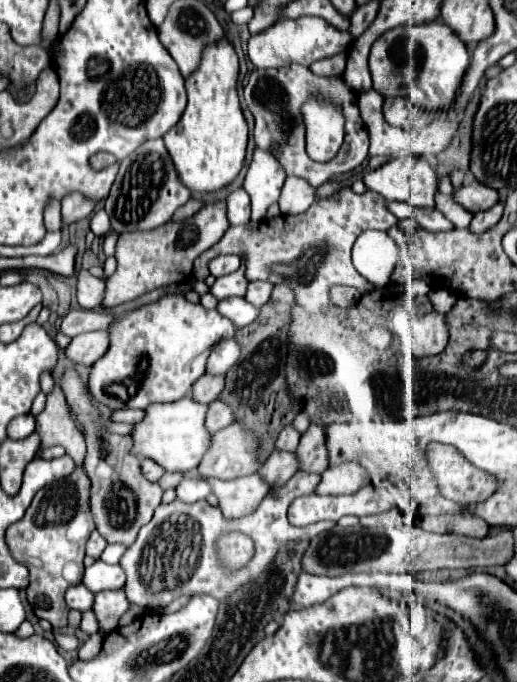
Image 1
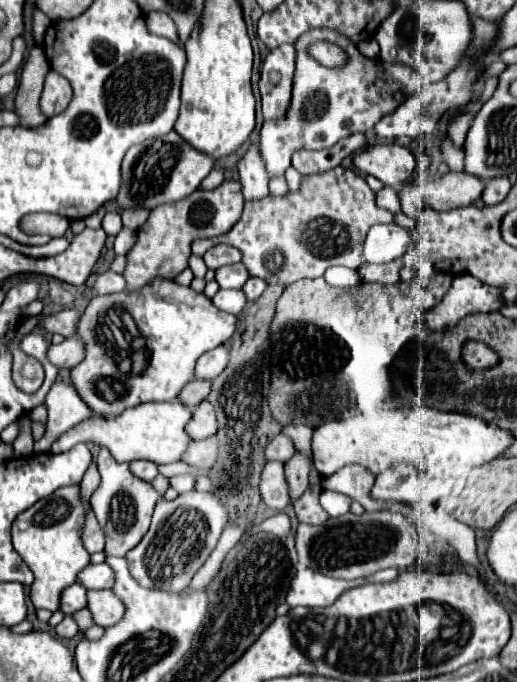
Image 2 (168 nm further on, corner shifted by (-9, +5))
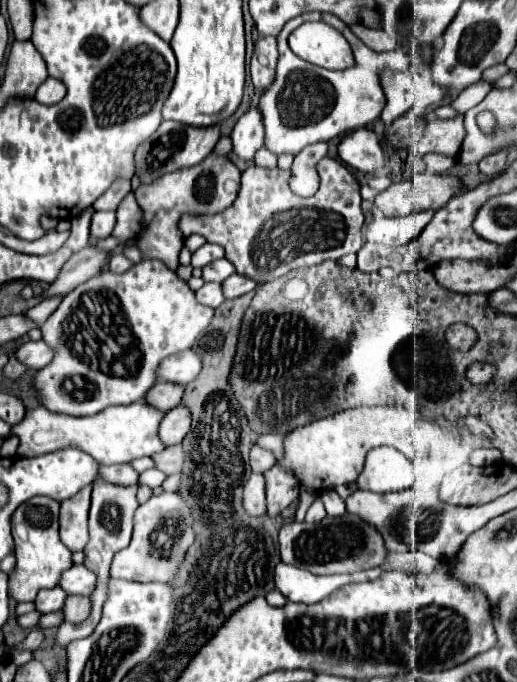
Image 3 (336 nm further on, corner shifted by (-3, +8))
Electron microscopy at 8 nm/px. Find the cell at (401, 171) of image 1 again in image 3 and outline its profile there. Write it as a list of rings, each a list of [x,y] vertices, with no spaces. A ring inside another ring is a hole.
[[[368,128],[346,134],[338,144],[338,156],[342,162],[362,172],[372,172],[386,164],[384,148],[380,146],[376,134]]]

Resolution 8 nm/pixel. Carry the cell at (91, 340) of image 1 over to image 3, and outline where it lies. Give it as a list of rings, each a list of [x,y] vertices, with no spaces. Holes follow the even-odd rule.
[[[24,342],[22,346],[16,348],[16,358],[22,360],[26,364],[26,368],[30,370],[40,370],[44,368],[50,360],[52,360],[54,352],[42,342]]]

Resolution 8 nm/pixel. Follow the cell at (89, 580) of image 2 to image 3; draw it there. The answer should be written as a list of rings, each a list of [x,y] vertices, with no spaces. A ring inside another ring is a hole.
[[[78,564],[78,566],[72,566],[66,572],[62,572],[58,586],[64,588],[64,592],[68,592],[68,594],[90,596],[96,586],[96,574],[92,570],[88,570],[84,564]]]

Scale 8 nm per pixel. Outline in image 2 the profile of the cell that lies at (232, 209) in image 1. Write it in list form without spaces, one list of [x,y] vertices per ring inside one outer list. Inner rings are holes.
[[[252,145],[244,159],[238,163],[238,173],[244,201],[264,199],[264,195],[268,193],[268,175],[256,145]]]

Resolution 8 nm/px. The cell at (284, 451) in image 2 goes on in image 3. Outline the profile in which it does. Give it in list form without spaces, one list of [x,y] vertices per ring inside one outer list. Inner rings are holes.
[[[254,446],[250,450],[250,468],[252,468],[252,472],[260,472],[262,474],[268,468],[272,468],[274,464],[276,464],[276,458],[274,458],[272,452],[262,450],[260,446]]]

